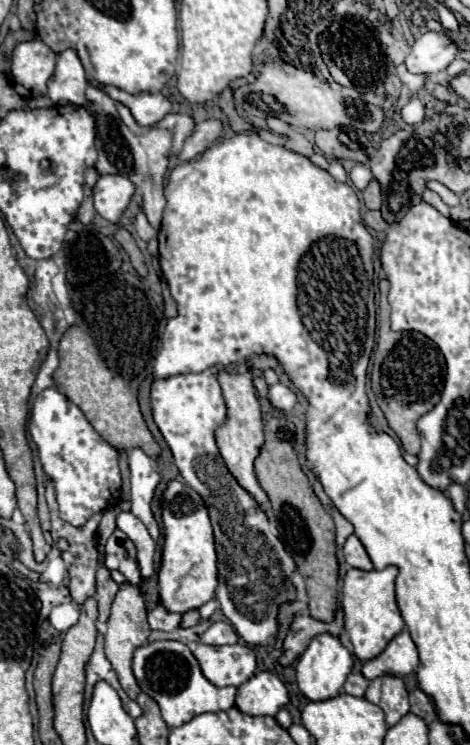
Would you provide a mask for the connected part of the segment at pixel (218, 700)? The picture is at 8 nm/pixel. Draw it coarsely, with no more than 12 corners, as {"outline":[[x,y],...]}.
{"outline":[[182,642],[134,652],[140,688],[170,728],[234,706]]}

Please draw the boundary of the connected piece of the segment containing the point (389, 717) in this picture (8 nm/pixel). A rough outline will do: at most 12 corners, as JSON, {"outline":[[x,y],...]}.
{"outline":[[398,676],[374,678],[366,698],[394,726],[410,710]]}

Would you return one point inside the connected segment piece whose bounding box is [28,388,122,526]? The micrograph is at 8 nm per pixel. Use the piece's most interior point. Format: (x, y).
(84, 467)

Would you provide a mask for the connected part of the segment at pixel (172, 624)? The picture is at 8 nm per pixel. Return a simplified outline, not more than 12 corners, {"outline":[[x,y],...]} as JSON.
{"outline":[[160,602],[148,612],[152,630],[174,630],[180,614],[168,614]]}

